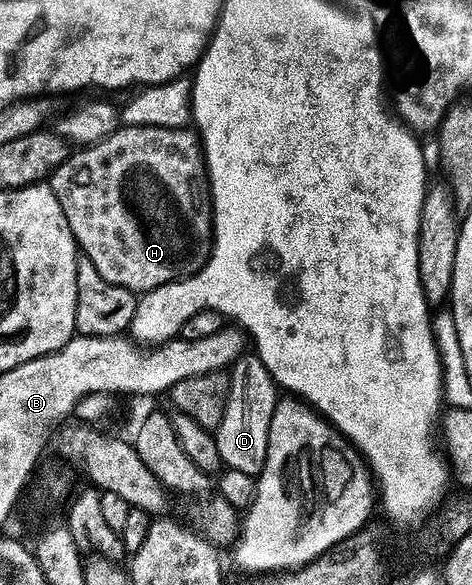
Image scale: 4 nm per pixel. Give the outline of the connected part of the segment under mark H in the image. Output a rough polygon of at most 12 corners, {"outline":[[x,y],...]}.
{"outline":[[123,126],[48,184],[102,279],[145,295],[213,249],[201,140]]}

